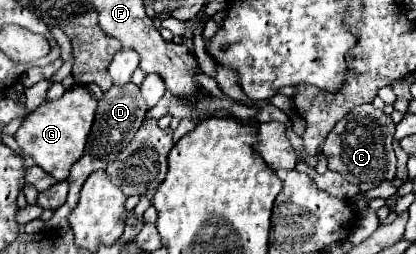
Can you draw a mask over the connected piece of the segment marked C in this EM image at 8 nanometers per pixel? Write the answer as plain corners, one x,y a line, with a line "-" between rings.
359,105
353,107
351,113
333,127
329,137
321,145
321,151
327,155
331,171
341,173
347,181
359,185
361,191
369,191
395,177
397,159
391,145
393,133
395,123
389,115
385,115
381,109
375,109
373,105

